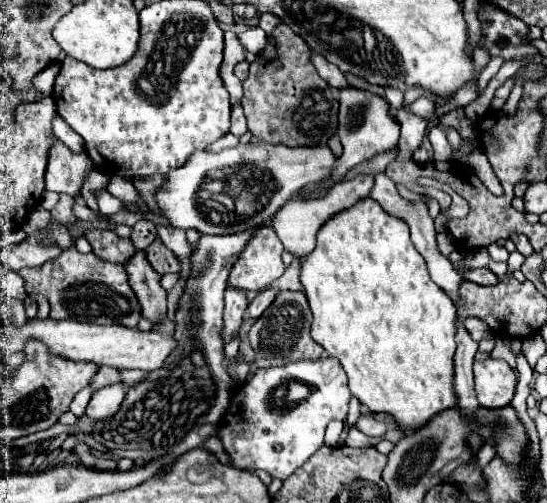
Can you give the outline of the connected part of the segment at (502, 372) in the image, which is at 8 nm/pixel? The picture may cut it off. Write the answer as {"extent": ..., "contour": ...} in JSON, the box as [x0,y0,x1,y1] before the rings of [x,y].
{"extent":[473,359,515,407],"contour":[[[501,359],[473,363],[475,393],[481,407],[505,407],[515,395],[515,371]]]}

